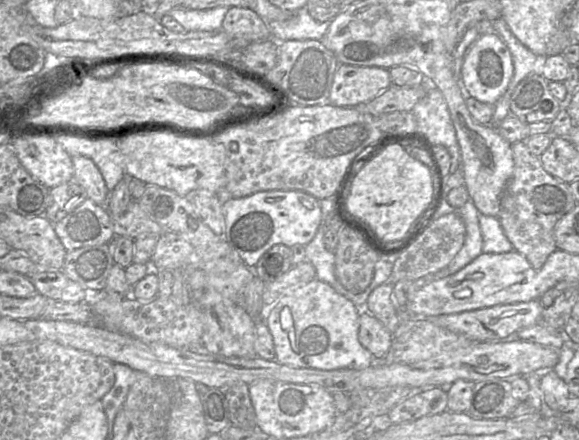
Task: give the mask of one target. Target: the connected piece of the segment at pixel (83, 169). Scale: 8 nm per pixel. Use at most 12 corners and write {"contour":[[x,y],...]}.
{"contour":[[72,157],[73,180],[105,206],[109,190],[95,163]]}

